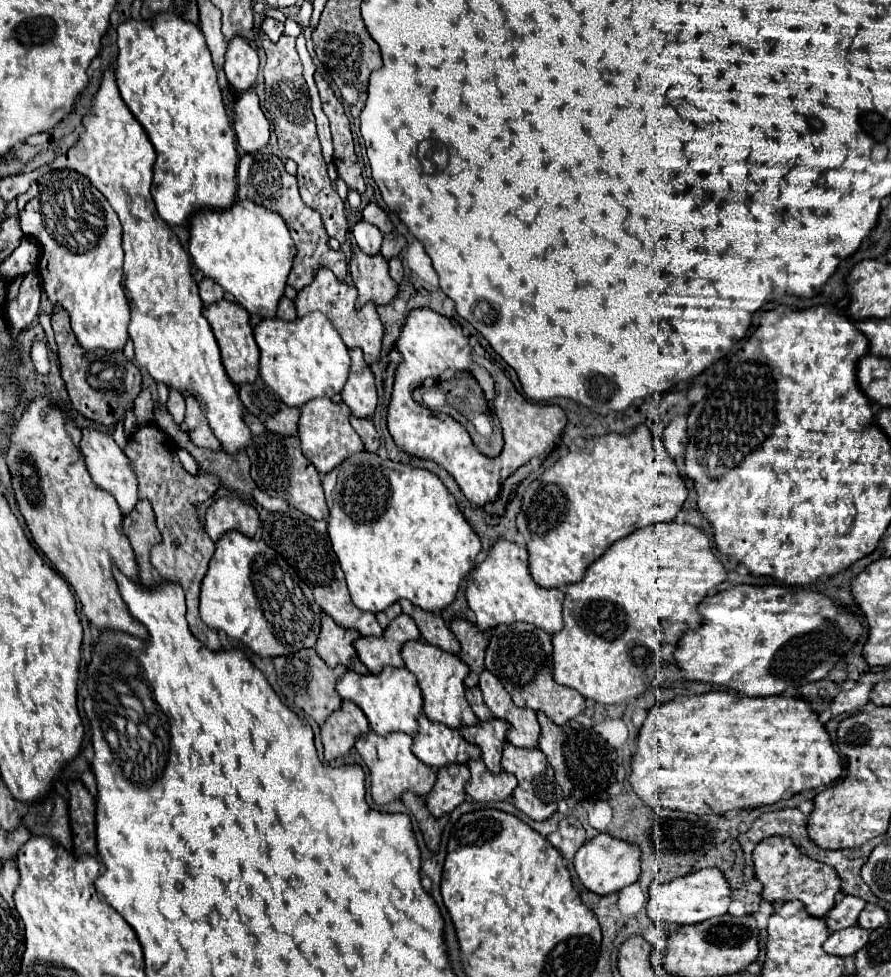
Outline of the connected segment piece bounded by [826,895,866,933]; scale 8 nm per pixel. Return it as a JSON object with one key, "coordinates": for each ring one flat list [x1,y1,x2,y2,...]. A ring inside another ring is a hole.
{"coordinates":[[846,895,840,903,836,903,828,915,826,915,826,925,828,929,834,933,834,931,840,931,844,927,852,927,858,919,858,913,864,909,866,903,862,903,862,899,854,899,850,895]]}

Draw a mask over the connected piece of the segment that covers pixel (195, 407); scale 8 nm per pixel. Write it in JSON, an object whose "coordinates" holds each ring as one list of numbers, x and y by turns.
{"coordinates":[[186,393,184,399,186,399,186,419,184,419,184,423,188,425,188,435,190,435,192,443,198,445,198,447,214,449,214,451,220,449,220,441,214,437,212,429,208,427,208,421,202,413,198,399,190,393]]}

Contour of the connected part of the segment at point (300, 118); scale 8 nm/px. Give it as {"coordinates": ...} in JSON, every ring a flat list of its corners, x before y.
{"coordinates":[[260,33,262,47,266,51,266,67,264,67,264,83,266,83,266,111,274,125,274,133,278,137,278,147,284,157,296,161,298,165,298,187,304,203,322,215,324,227,330,237,338,239,340,243,346,241,348,223,344,217,344,201,332,189,332,181,326,173,326,161,320,151,320,141,316,135,316,123,310,109,308,87,302,77,302,63,298,51,294,47,294,37,282,35,278,43,272,43,264,33]]}

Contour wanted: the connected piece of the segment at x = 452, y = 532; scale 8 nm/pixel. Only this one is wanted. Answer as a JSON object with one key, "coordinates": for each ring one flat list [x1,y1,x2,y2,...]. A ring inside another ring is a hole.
{"coordinates":[[358,451,326,473,322,477,322,487,330,511,328,537,346,575,346,585,356,607,378,613,398,599,408,599,424,611,438,611,456,599,460,581,470,573,482,547,478,535,460,513,456,499,434,473,408,463,392,465,376,453]]}

